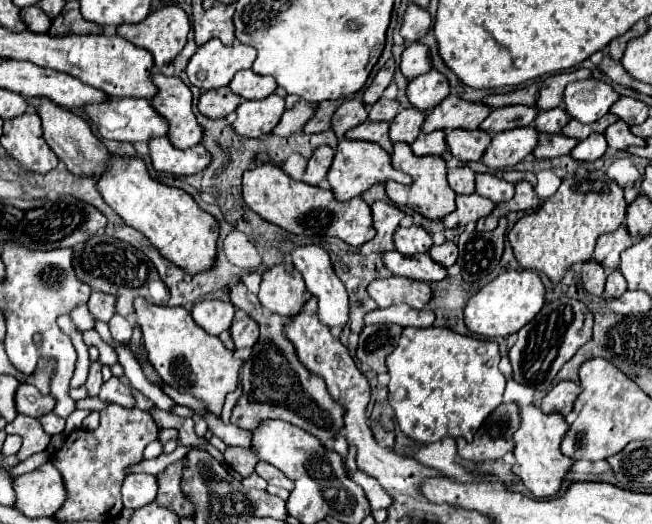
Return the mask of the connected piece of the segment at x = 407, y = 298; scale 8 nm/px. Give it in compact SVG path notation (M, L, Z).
M405 277L375 279L369 283L367 293L379 307L407 303L413 309L423 309L431 299L431 287L425 281L411 281Z

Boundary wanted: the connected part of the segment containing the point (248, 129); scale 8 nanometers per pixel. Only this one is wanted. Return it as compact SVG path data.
M269 95L259 101L243 101L237 107L233 129L241 137L261 137L273 131L285 111L285 101L279 95Z

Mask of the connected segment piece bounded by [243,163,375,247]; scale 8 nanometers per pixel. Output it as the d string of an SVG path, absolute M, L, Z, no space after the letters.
M265 163L243 175L243 201L269 223L295 235L331 235L353 247L361 247L363 243L375 237L375 229L371 223L371 207L361 197L341 203L333 197L329 189L325 191L303 181L293 181L275 163Z

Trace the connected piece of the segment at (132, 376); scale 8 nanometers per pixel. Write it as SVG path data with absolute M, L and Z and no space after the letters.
M113 347L113 351L117 353L119 363L123 365L127 379L131 381L131 387L133 387L133 389L139 389L139 391L141 391L145 397L149 397L159 409L171 411L171 407L173 407L175 403L173 403L165 393L161 393L161 389L159 389L157 385L153 385L153 383L145 377L145 373L143 373L141 365L137 363L137 359L133 357L133 353L131 353L127 347Z

